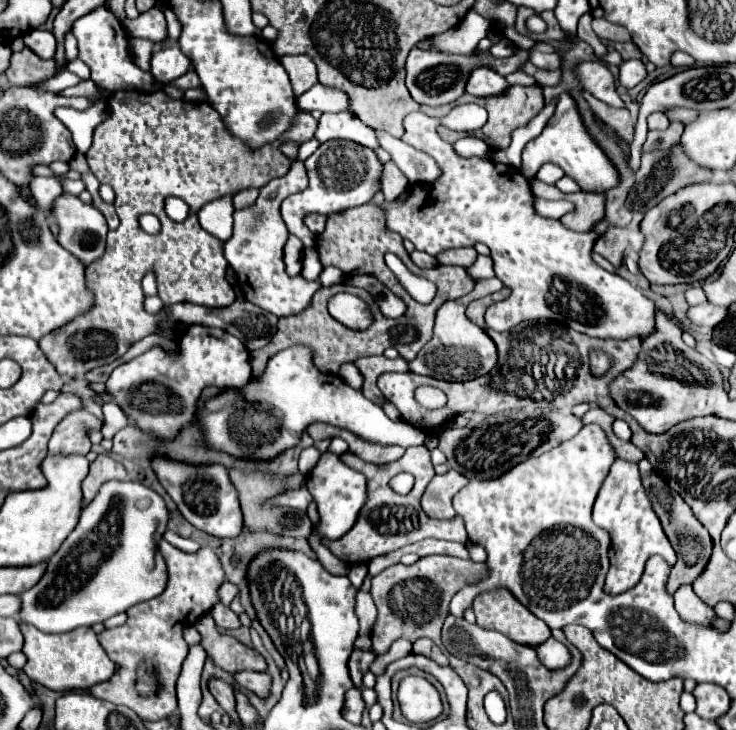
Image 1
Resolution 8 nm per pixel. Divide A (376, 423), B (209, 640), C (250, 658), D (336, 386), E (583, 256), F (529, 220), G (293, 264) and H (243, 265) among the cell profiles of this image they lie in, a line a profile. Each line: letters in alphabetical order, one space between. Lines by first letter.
A D
B C
E F
G
H

